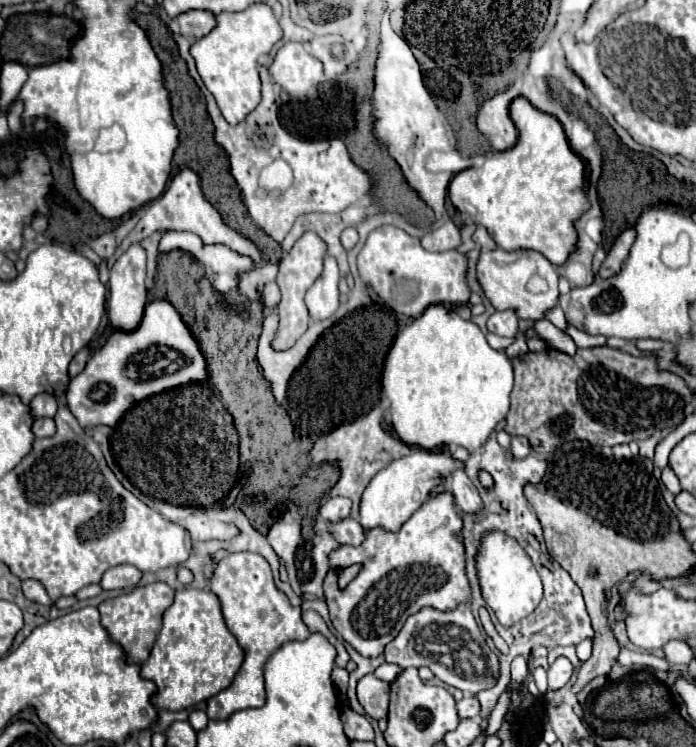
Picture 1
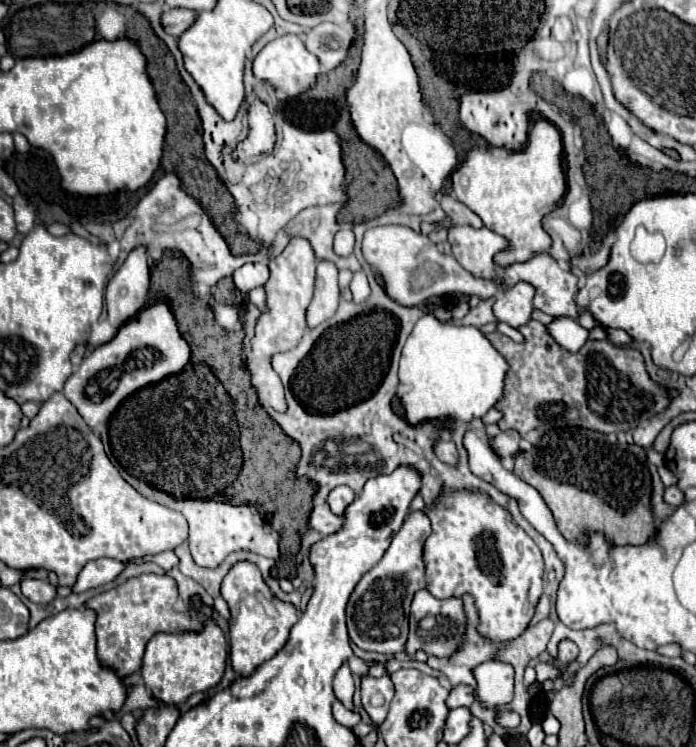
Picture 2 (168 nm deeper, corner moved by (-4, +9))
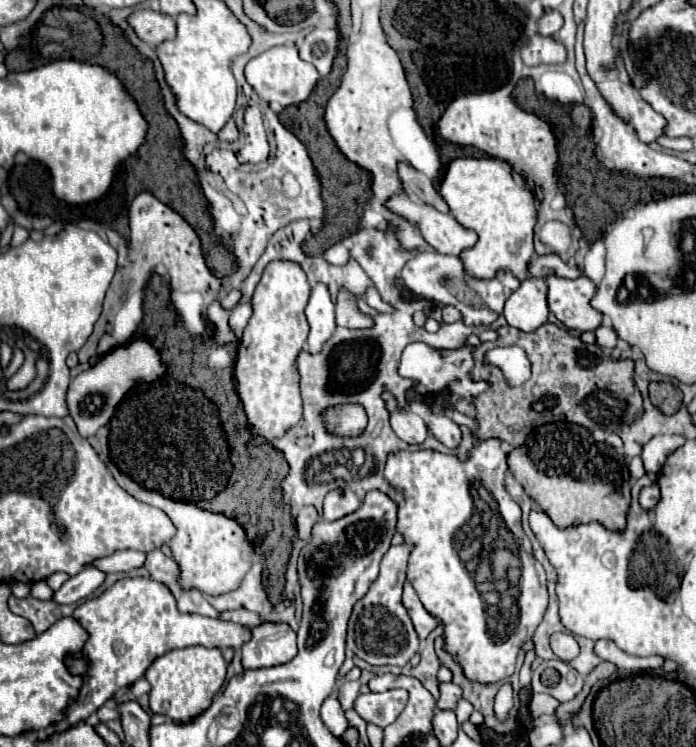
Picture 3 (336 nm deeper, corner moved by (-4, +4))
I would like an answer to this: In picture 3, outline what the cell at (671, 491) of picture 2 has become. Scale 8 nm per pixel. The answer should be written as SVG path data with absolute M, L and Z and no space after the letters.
M650 485L650 487L644 487L640 491L640 505L642 505L642 509L646 509L646 511L654 509L658 505L658 501L660 501L658 485Z

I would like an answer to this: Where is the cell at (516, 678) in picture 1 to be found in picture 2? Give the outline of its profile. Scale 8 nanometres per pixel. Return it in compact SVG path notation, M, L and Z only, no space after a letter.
M482 662L472 670L476 678L476 694L482 704L498 708L512 700L514 668L504 662Z

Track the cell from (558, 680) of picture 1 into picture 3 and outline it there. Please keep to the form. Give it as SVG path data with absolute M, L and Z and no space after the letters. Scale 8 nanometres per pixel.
M554 633L550 637L550 643L552 643L552 651L556 653L556 657L566 663L570 663L580 651L574 635L570 635L570 633Z

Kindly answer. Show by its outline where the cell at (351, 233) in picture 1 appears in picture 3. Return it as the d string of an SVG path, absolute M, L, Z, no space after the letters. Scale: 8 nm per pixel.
M336 243L328 251L324 251L324 259L332 265L346 265L350 259L350 251L342 243Z

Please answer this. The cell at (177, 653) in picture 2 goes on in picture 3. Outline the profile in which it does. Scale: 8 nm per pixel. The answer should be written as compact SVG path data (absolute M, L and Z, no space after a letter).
M186 647L172 649L152 661L146 671L146 681L152 685L150 689L150 709L154 713L168 715L178 723L186 723L192 717L200 715L212 703L212 697L224 685L226 679L226 661L220 649L208 647Z

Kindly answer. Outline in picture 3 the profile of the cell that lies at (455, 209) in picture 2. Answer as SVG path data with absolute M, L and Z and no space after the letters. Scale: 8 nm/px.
M400 163L400 179L402 179L402 185L404 185L404 191L408 195L412 195L414 199L418 199L420 203L426 203L426 205L432 205L434 209L442 211L442 213L450 213L446 201L442 199L442 195L434 189L432 181L422 175L420 171L416 171L414 167L408 167L404 163Z

